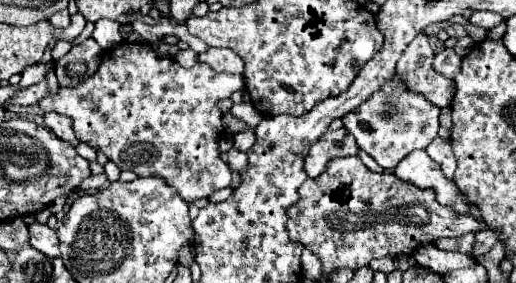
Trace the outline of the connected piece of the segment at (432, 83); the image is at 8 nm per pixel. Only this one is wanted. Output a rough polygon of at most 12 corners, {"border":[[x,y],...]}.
{"border":[[419,34],[396,71],[410,89],[440,108],[454,97],[454,81],[432,67],[432,47]]}

